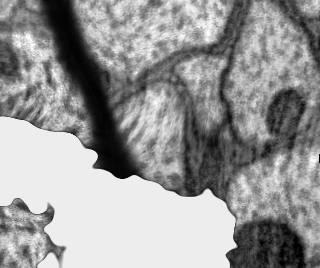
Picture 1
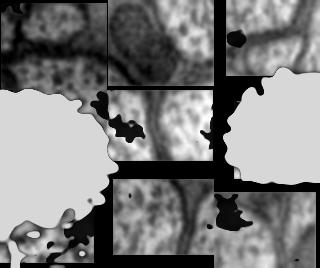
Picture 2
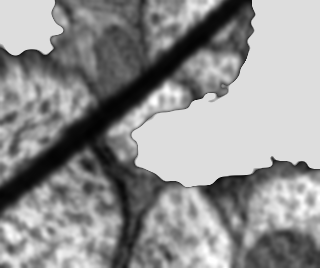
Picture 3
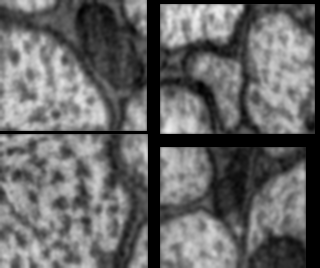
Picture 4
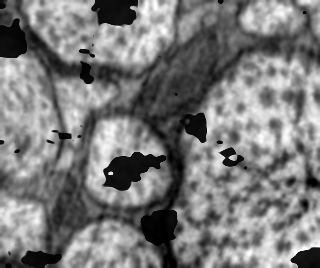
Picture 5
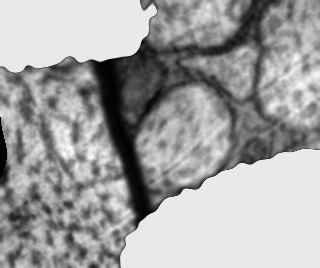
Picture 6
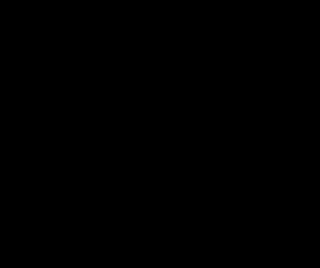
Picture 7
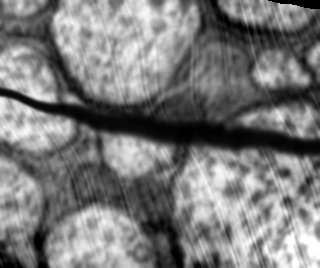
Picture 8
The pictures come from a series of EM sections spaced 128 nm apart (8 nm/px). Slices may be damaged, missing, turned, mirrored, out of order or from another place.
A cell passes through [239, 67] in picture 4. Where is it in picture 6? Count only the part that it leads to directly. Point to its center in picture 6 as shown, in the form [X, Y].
[233, 68]

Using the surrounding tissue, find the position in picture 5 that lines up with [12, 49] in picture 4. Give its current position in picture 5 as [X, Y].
[281, 70]

